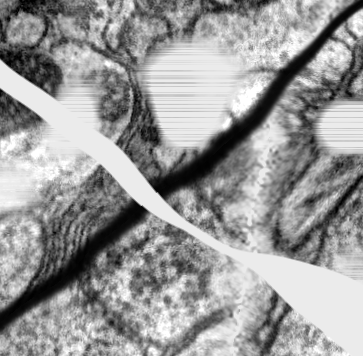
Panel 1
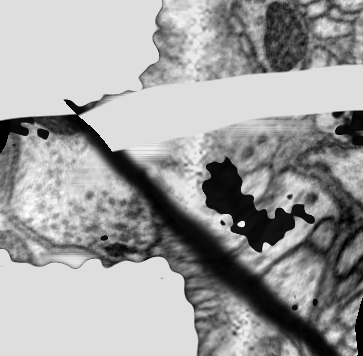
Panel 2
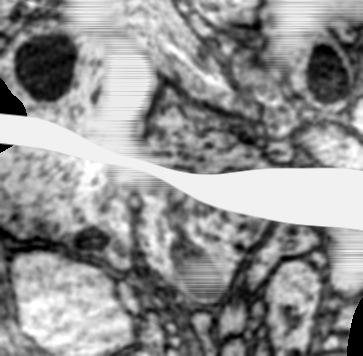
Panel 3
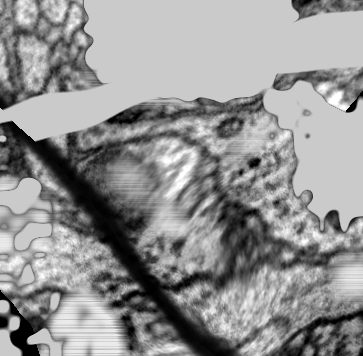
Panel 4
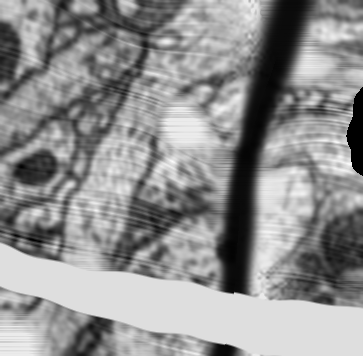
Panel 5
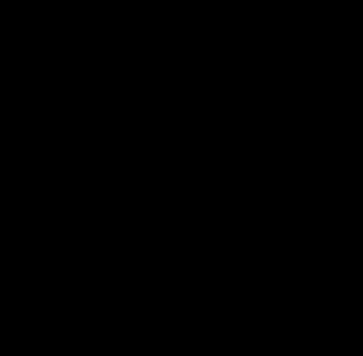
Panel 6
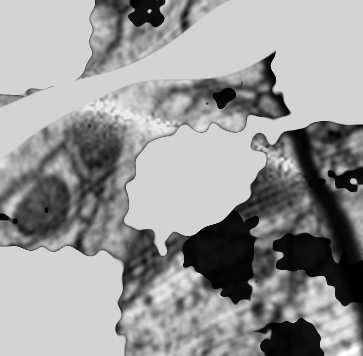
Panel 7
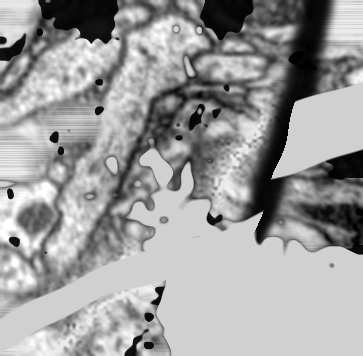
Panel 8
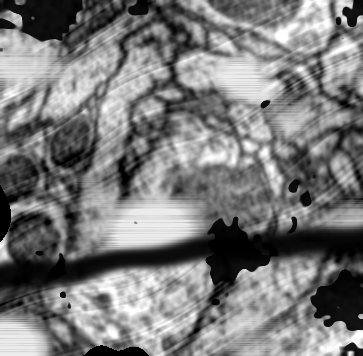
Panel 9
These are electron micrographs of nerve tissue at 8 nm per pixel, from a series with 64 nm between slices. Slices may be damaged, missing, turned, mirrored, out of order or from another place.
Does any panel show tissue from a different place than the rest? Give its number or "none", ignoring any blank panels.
1

